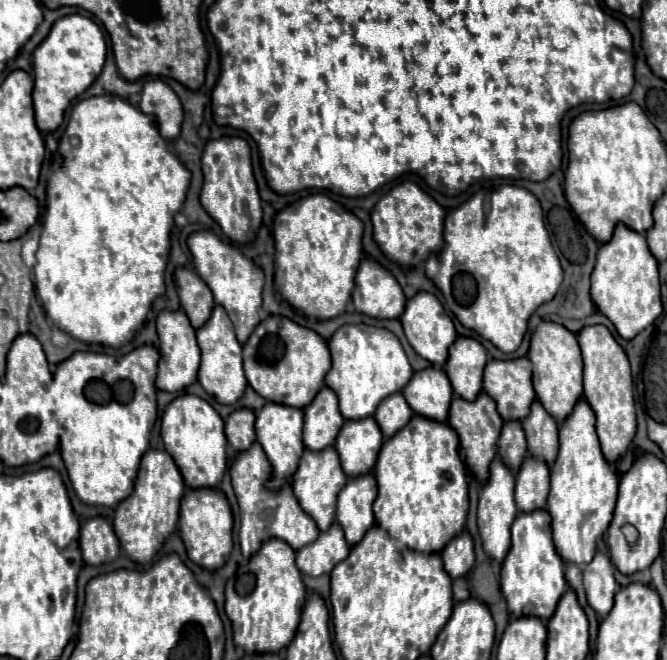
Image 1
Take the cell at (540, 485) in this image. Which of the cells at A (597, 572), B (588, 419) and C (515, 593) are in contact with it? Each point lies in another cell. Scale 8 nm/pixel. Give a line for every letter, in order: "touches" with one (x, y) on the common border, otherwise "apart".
A: apart
B: touches (549, 488)
C: touches (531, 511)

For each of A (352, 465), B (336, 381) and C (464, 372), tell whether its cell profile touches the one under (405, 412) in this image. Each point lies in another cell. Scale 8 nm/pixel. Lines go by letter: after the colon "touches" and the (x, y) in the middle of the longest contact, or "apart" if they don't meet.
A: touches (379, 428)
B: touches (384, 398)
C: apart

